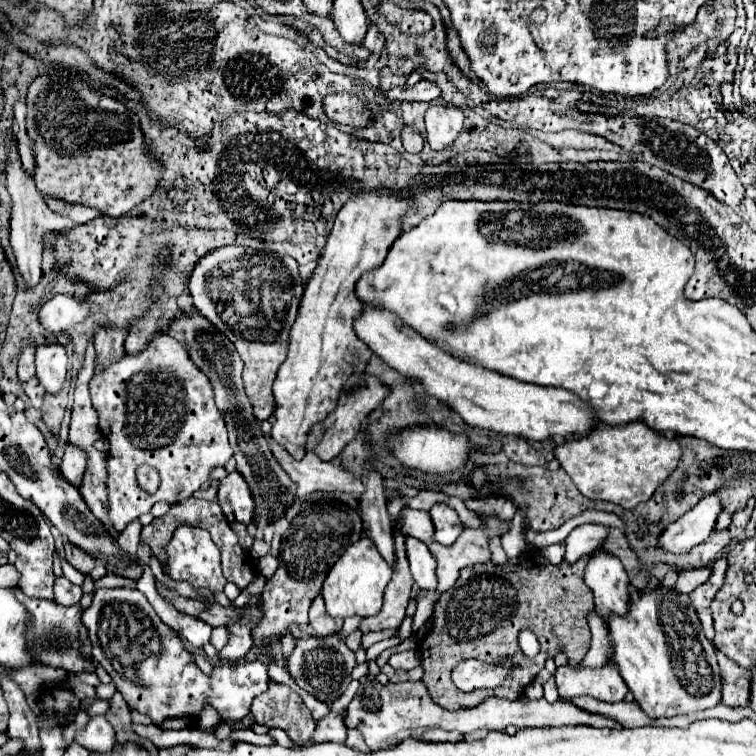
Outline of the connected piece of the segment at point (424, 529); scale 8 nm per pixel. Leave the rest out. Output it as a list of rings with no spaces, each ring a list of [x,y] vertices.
[[[405,506],[401,510],[401,514],[405,516],[405,524],[403,524],[403,532],[407,536],[413,536],[413,538],[419,538],[421,542],[425,544],[431,544],[433,542],[433,534],[435,534],[435,528],[433,528],[433,522],[429,518],[429,512],[423,512],[423,510],[413,510],[409,506]]]

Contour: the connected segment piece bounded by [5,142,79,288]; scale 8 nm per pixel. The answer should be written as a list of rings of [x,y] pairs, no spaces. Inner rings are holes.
[[[7,142],[5,146],[9,148],[9,152],[7,152],[7,168],[5,168],[5,186],[7,186],[7,190],[11,194],[11,200],[13,200],[9,240],[11,240],[13,254],[17,258],[17,268],[21,272],[21,278],[25,280],[25,286],[33,288],[39,282],[39,278],[41,278],[41,236],[47,230],[65,230],[65,228],[75,228],[79,224],[69,220],[69,218],[65,218],[65,216],[61,216],[61,214],[55,214],[45,204],[43,196],[35,188],[33,176],[21,164],[21,158],[19,158],[15,142]]]

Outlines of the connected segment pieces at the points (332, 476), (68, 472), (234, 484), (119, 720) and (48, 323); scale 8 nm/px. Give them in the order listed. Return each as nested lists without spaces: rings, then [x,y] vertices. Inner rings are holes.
[[[267,436],[267,442],[279,466],[297,484],[299,498],[305,498],[313,492],[347,492],[359,498],[365,492],[361,480],[357,480],[351,472],[343,470],[339,464],[317,460],[313,452],[305,452],[305,456],[297,462],[293,456],[289,456],[289,452],[285,452],[285,448],[273,442],[271,436]]]
[[[69,444],[65,448],[65,456],[63,456],[63,462],[61,462],[59,470],[73,486],[79,486],[81,478],[83,478],[83,472],[85,472],[85,464],[87,464],[85,450]]]
[[[237,470],[229,472],[225,478],[219,480],[217,502],[225,502],[225,500],[231,502],[237,522],[249,524],[253,520],[255,502],[253,502],[253,496],[249,492],[249,484],[245,484],[243,476]]]
[[[115,692],[109,698],[109,712],[105,712],[105,718],[109,720],[109,724],[113,724],[119,742],[127,742],[127,740],[141,742],[141,738],[131,730],[131,712],[119,692]]]
[[[55,296],[51,300],[47,300],[41,308],[41,324],[45,328],[49,328],[51,332],[65,332],[69,330],[73,324],[83,322],[89,316],[89,304],[87,302],[79,302],[75,298],[69,296]]]

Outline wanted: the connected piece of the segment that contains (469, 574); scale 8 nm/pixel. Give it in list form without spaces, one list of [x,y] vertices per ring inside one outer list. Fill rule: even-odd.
[[[539,548],[529,550],[531,554],[521,554],[517,558],[509,558],[505,564],[495,564],[495,562],[485,562],[485,564],[475,564],[469,568],[463,568],[459,572],[459,580],[441,594],[441,600],[435,606],[435,618],[433,618],[433,628],[427,632],[425,638],[419,642],[419,658],[421,658],[421,668],[423,668],[423,684],[427,686],[427,692],[435,704],[447,710],[461,710],[469,706],[481,704],[481,700],[495,696],[495,698],[507,698],[515,700],[523,692],[523,688],[535,680],[539,670],[543,668],[547,658],[555,658],[557,652],[565,652],[569,658],[569,664],[579,664],[583,656],[587,654],[591,646],[591,632],[587,626],[587,614],[595,608],[593,604],[593,594],[583,582],[583,570],[589,560],[589,556],[583,556],[577,560],[577,564],[559,564],[553,566]],[[523,628],[529,628],[537,634],[541,642],[541,652],[535,658],[527,658],[519,644],[517,636]],[[467,658],[477,658],[489,664],[501,664],[507,658],[513,658],[515,668],[509,678],[505,678],[505,684],[494,689],[481,689],[470,693],[458,690],[451,682],[451,670],[455,664]]]

